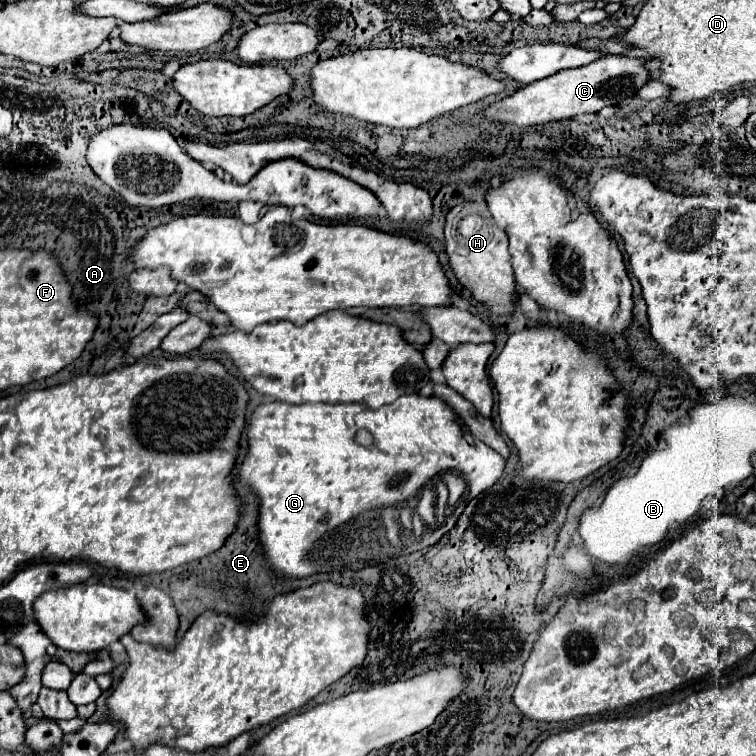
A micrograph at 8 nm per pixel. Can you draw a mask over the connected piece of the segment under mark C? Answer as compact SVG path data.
M606 54L584 68L558 72L556 76L548 76L540 82L520 88L516 94L484 110L484 116L508 124L518 124L518 126L534 126L534 124L546 124L562 118L576 118L578 114L598 112L604 106L618 106L622 100L628 98L628 88L632 98L644 84L648 84L648 80L650 80L650 72L646 68L644 58Z

